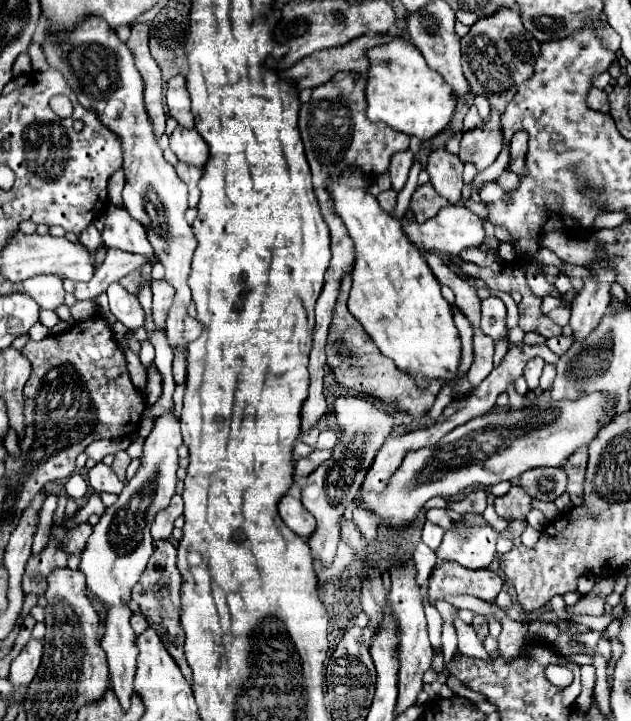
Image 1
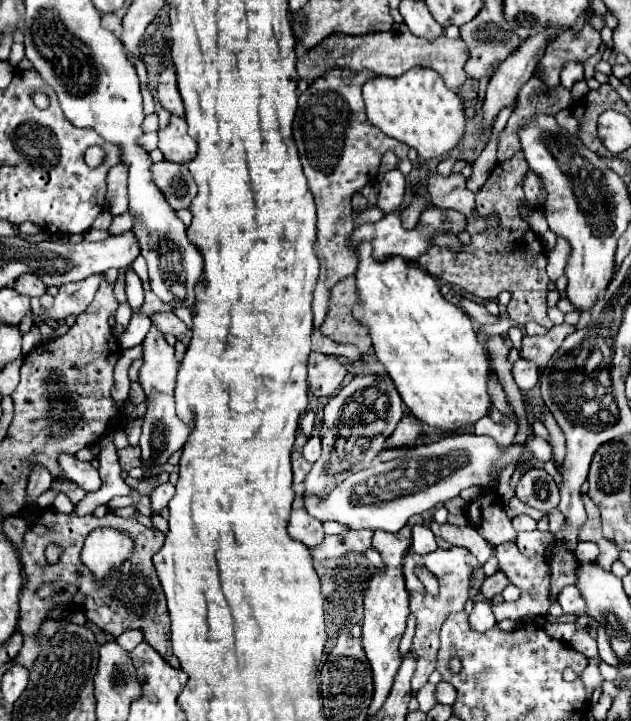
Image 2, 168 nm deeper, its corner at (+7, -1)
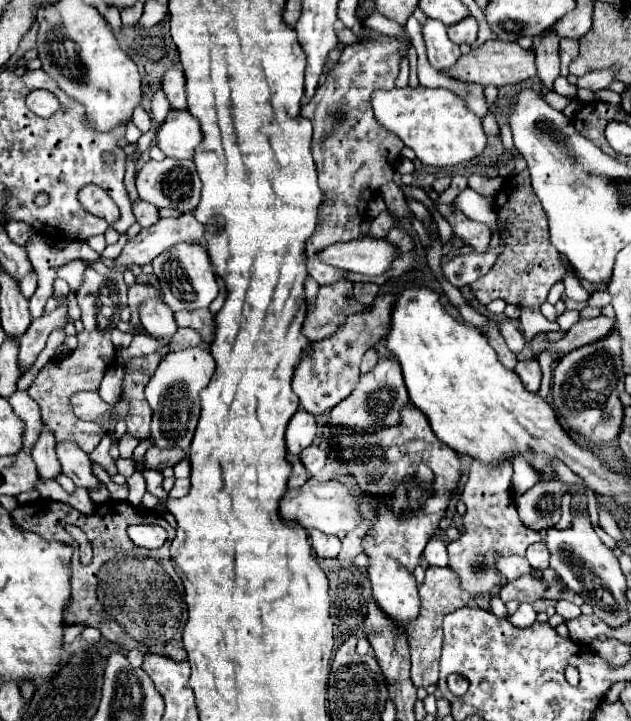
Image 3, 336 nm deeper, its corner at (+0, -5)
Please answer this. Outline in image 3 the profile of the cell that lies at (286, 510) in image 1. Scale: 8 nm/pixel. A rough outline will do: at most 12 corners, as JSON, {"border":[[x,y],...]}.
{"border":[[310,530],[310,542],[318,558],[336,558],[340,540]]}

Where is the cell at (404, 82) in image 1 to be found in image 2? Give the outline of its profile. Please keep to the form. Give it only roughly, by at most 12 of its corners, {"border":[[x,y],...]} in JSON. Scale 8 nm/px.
{"border":[[431,68],[369,78],[367,118],[421,158],[457,146],[459,96]]}

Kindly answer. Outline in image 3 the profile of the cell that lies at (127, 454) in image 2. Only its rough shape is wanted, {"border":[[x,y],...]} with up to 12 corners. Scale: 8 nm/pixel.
{"border":[[152,446],[146,454],[146,468],[166,468],[188,460],[180,448]]}

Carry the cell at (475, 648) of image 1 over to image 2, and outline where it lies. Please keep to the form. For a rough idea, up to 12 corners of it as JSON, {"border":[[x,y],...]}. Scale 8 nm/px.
{"border":[[461,546],[423,556],[439,594],[411,594],[417,618],[413,690],[437,664],[439,632],[461,612],[473,568]]}

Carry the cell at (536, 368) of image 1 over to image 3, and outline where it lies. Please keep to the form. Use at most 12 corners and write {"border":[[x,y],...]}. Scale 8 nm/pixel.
{"border":[[538,360],[518,362],[514,370],[530,392],[538,392]]}

